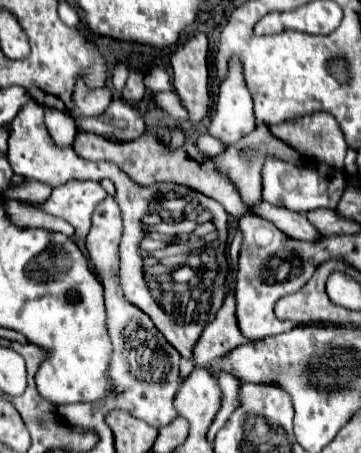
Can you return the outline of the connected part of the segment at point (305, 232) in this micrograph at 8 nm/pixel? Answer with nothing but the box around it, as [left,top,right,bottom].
[252,200,320,240]

